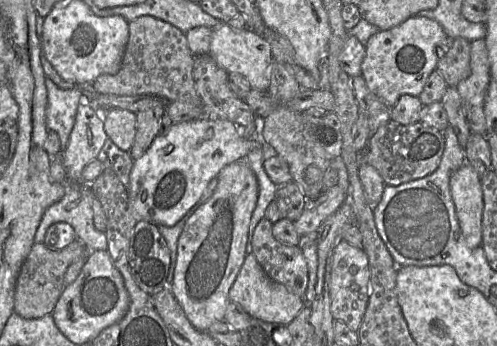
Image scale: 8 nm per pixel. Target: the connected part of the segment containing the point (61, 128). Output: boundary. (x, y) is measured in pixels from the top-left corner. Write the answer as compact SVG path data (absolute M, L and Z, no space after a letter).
M45 76L45 86L48 96L46 126L48 131L58 134L60 151L64 152L75 123L78 105L82 102L83 87L75 86L64 90L47 76Z

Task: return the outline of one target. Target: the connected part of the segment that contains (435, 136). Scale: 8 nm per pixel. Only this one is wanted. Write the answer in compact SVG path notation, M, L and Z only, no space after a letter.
M391 120L378 129L369 139L366 151L359 154L378 171L386 185L399 186L434 172L441 162L444 147L443 132L421 122L403 125Z

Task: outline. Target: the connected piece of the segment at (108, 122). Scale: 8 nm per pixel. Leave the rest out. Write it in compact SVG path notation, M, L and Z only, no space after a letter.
M114 108L104 113L104 131L108 138L121 150L129 151L136 134L136 114Z

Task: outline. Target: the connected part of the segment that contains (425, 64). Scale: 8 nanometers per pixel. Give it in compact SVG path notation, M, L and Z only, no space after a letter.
M413 16L391 29L379 30L369 38L361 65L368 89L389 108L393 108L402 95L419 97L450 41L442 26L427 17Z

